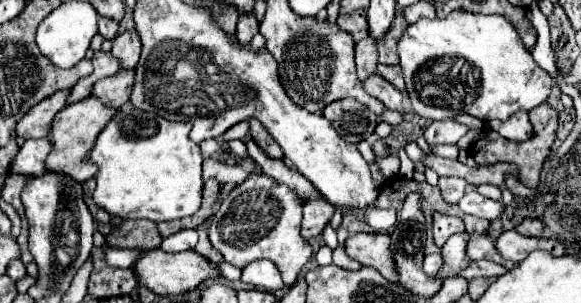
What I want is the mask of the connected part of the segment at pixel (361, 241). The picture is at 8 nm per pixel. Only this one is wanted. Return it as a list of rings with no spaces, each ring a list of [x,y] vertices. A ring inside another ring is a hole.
[[[353,233],[345,241],[345,251],[351,259],[361,265],[375,267],[385,279],[395,281],[393,255],[389,255],[389,235],[387,233]]]

